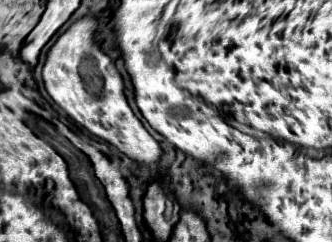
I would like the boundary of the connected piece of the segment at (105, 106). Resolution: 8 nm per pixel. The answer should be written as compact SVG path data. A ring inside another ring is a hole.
M87 16L59 36L59 40L49 50L47 62L43 66L45 90L53 102L69 116L69 120L83 128L87 134L107 142L121 156L127 156L141 168L157 166L161 162L163 150L127 104L123 96L121 74L117 72L115 64L99 50L95 32L97 20Z

